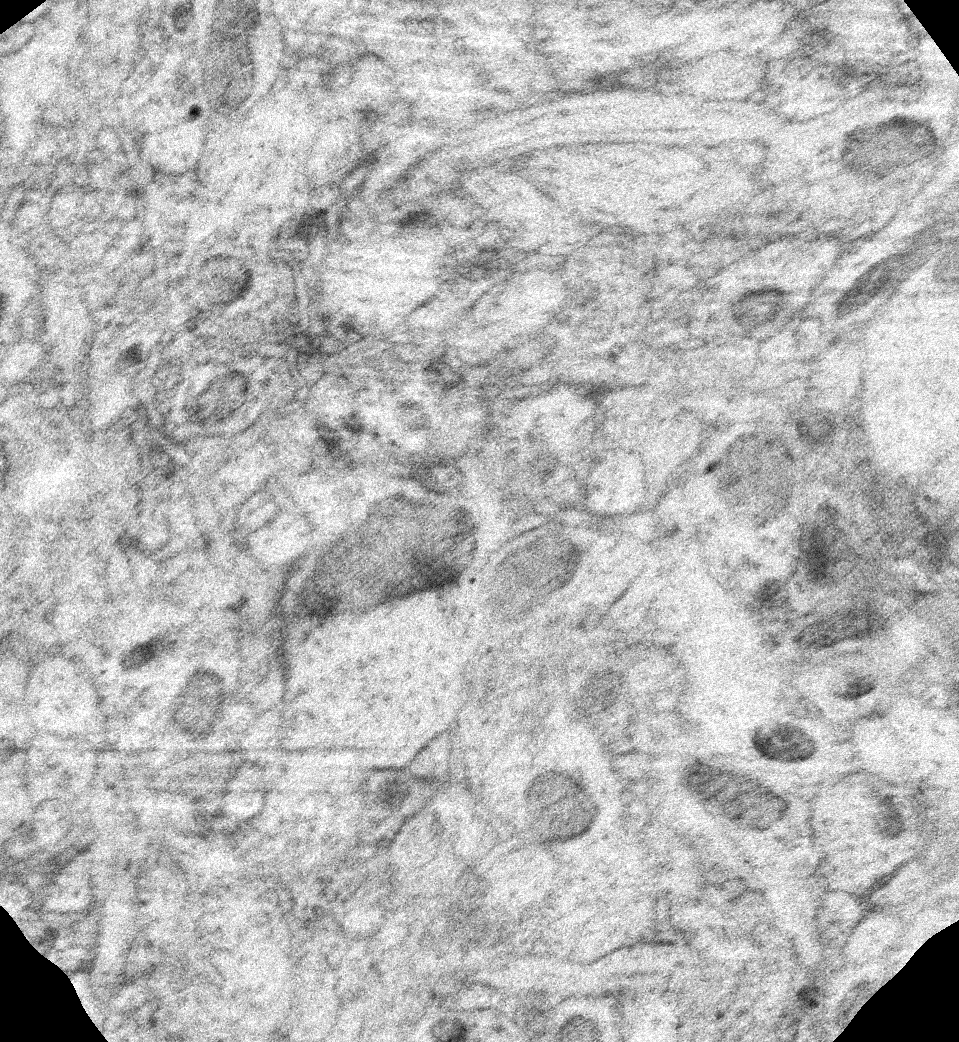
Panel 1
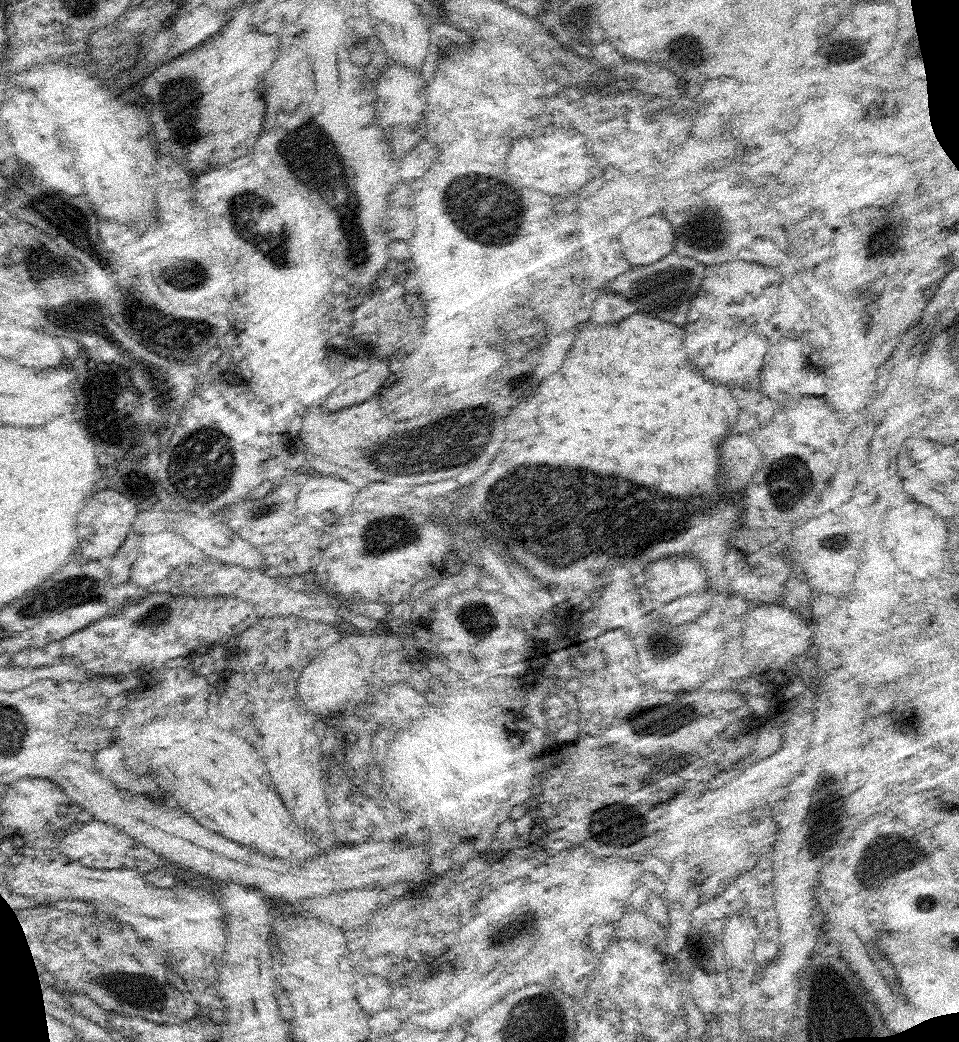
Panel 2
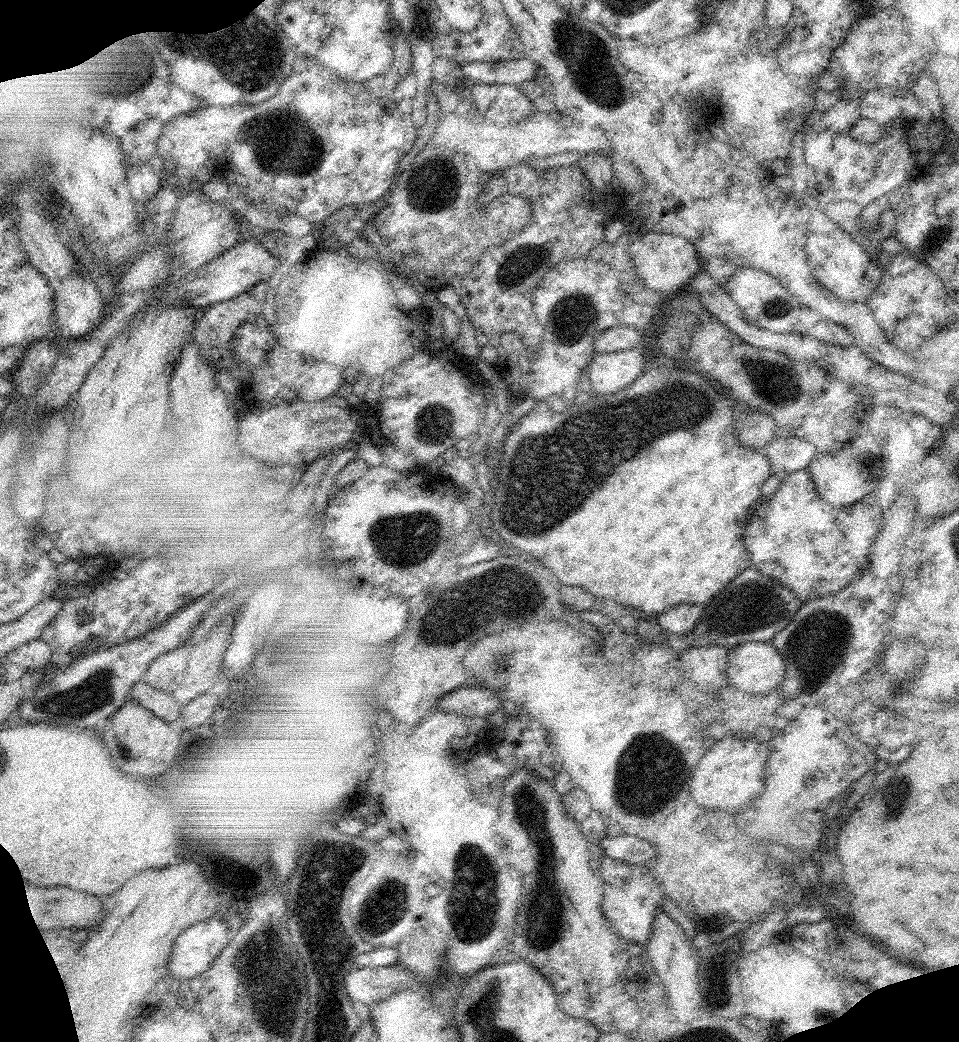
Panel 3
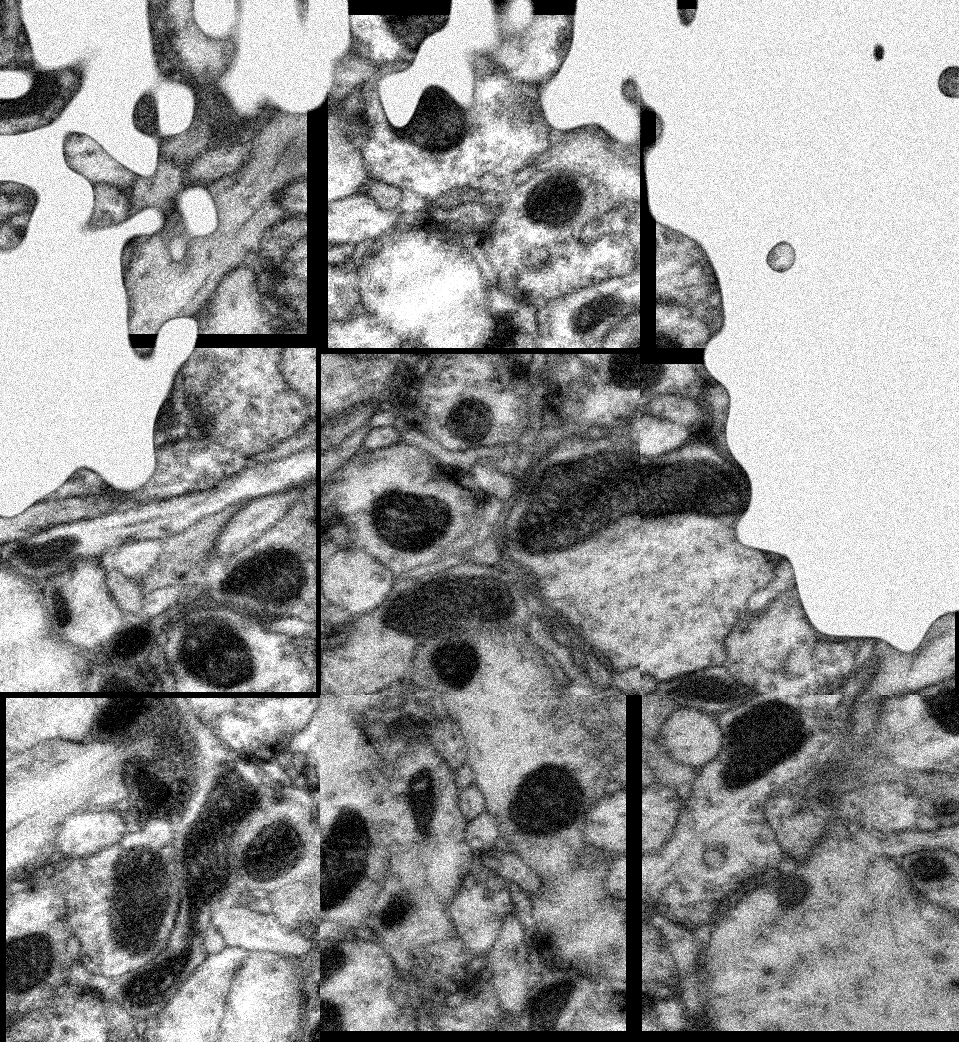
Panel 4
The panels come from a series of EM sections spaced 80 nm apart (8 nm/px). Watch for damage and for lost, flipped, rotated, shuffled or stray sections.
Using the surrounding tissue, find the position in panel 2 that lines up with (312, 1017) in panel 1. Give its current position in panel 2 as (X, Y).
(830, 120)

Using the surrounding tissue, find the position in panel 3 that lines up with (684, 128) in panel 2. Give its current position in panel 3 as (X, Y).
(850, 744)

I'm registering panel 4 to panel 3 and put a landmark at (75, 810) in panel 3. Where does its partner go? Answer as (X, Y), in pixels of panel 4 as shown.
(0, 660)

